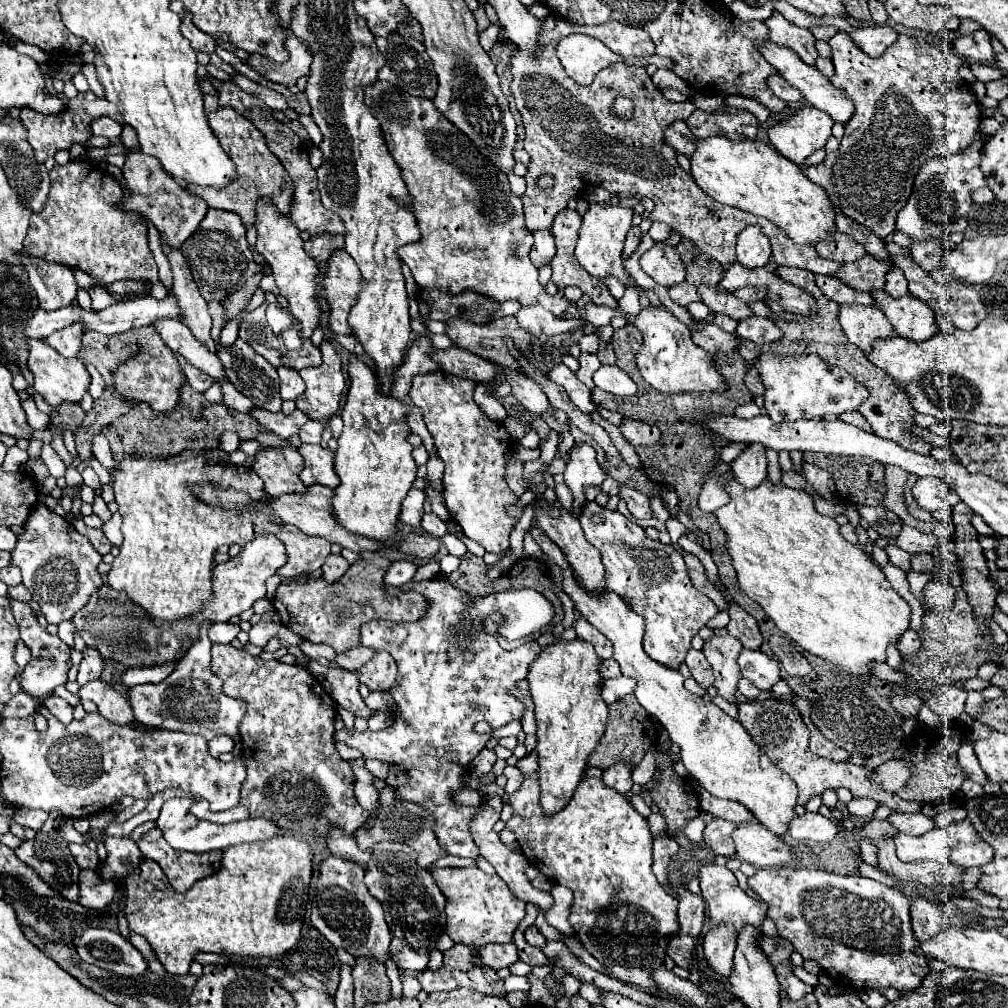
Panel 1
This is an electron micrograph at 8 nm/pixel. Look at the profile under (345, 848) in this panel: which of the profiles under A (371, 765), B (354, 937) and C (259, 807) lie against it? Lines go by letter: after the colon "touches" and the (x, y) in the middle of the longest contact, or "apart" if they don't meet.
A: apart
B: touches (348, 860)
C: touches (338, 827)

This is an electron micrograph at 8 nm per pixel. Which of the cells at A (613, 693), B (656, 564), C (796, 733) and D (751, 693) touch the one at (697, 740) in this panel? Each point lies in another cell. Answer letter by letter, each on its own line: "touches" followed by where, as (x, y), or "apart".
A: touches (633, 679)
B: touches (644, 629)
C: touches (771, 760)
D: apart

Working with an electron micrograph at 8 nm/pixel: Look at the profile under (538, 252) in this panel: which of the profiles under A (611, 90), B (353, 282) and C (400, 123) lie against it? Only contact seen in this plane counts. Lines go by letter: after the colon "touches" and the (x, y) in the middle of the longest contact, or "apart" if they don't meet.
A: touches (542, 229)
B: apart
C: touches (530, 251)

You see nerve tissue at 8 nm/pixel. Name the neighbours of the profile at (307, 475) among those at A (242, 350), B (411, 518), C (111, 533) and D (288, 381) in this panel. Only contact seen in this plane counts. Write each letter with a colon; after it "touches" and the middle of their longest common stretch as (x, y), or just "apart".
A: apart
B: apart
C: apart
D: apart

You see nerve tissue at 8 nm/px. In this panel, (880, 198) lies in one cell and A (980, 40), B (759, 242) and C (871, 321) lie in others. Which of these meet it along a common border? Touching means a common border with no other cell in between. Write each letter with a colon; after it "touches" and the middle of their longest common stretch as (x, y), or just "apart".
A: touches (956, 54)
B: apart
C: apart

